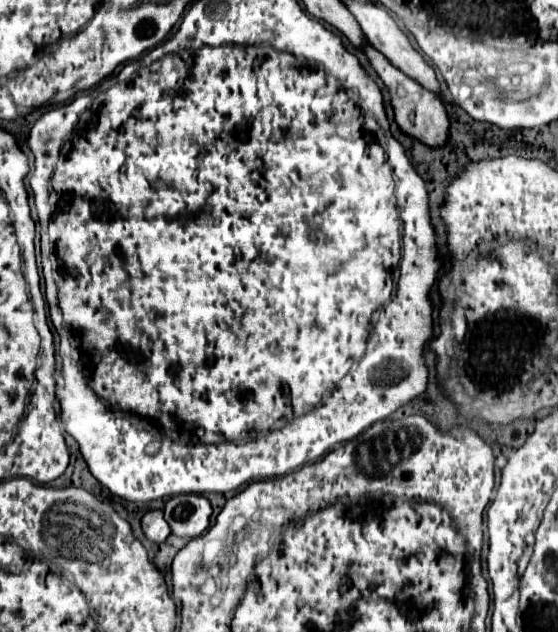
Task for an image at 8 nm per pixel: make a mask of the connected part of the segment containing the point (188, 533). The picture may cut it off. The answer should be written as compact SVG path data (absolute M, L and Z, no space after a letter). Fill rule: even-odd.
M183 493L175 495L165 503L165 519L171 531L179 537L195 539L209 527L211 505L203 495Z

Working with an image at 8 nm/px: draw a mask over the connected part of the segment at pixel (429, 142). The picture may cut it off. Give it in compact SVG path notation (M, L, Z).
M365 47L365 55L369 57L373 69L377 71L377 75L383 79L383 83L387 85L389 93L391 93L391 105L395 109L395 117L397 117L397 125L403 129L405 135L425 143L427 147L443 147L449 139L449 117L447 117L447 111L445 111L445 105L443 101L423 89L419 83L415 83L413 79L409 79L407 75L399 73L389 61L385 55L381 55L379 51L375 51L373 47Z

